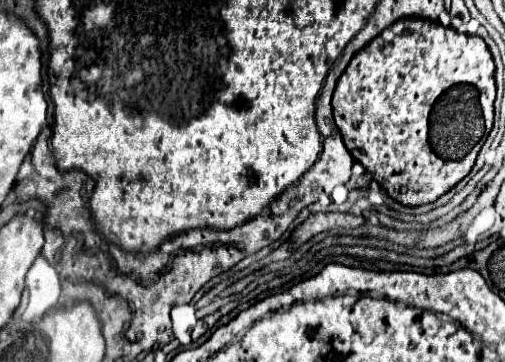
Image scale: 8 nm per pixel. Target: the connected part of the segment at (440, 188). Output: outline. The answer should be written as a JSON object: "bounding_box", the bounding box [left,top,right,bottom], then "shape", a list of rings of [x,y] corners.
{"bounding_box":[333,17,481,207],"shape":[[[421,17],[399,19],[351,59],[333,93],[335,123],[353,159],[373,175],[389,197],[411,207],[433,203],[447,193],[471,171],[477,153],[481,151],[473,149],[473,153],[469,153],[469,157],[461,157],[461,161],[441,161],[441,157],[429,149],[429,113],[433,111],[437,97],[441,97],[441,89],[449,85],[449,77],[457,73],[449,61],[457,61],[461,69],[465,69],[465,61],[469,61],[469,57],[465,57],[465,49],[445,49],[445,45],[457,45],[457,31],[453,27],[443,27],[439,21]]]}

